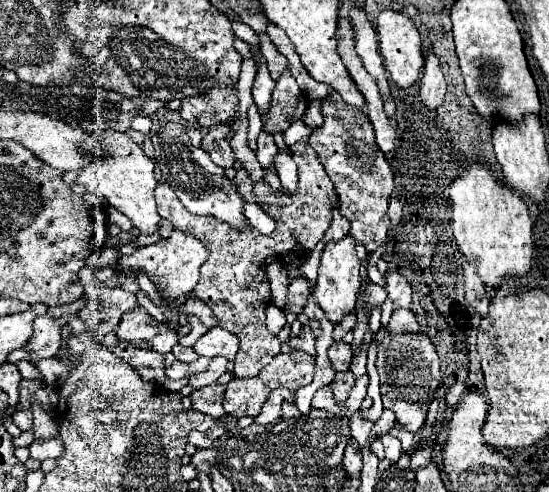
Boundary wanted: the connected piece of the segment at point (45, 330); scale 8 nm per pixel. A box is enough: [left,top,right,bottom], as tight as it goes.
[27,314,61,360]

